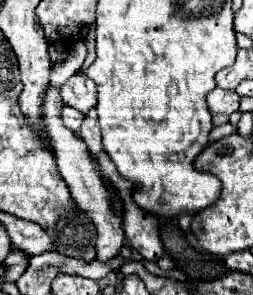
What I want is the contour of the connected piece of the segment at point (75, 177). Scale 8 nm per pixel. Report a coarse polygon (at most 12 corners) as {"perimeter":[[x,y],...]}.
{"perimeter":[[46,89],[44,125],[76,205],[98,229],[96,257],[124,245],[88,147],[60,121],[58,89]]}

